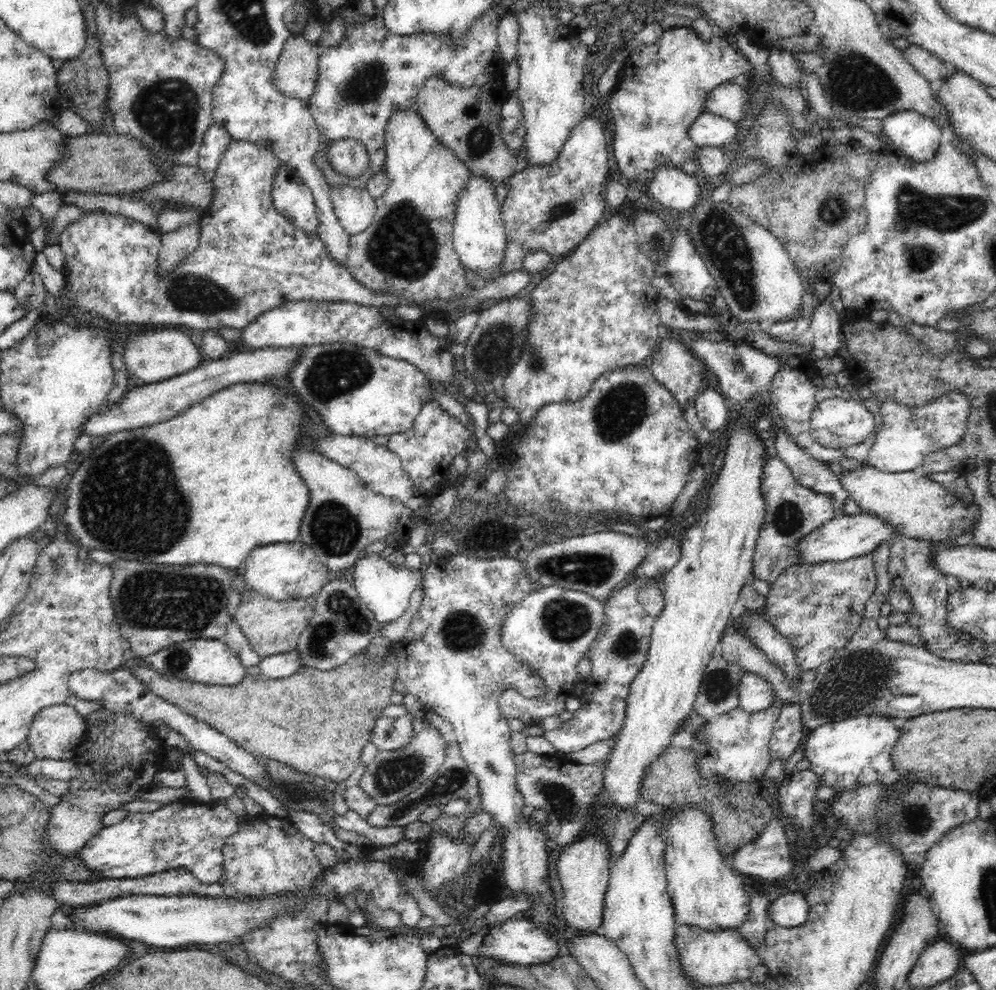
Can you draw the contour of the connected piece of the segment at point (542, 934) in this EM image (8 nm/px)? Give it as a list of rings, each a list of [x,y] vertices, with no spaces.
[[[523,916],[519,919],[514,917],[513,919],[505,920],[491,927],[484,925],[481,930],[468,939],[458,942],[454,950],[462,951],[462,953],[473,958],[479,955],[486,955],[488,958],[492,958],[494,962],[502,961],[502,963],[510,965],[531,965],[554,960],[558,956],[558,948],[560,946],[556,938],[550,935],[550,932],[536,927],[527,916]]]

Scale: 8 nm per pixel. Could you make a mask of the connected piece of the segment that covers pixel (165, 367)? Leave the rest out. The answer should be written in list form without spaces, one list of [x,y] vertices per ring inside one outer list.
[[[157,330],[156,332],[146,332],[136,334],[125,342],[123,362],[130,372],[130,377],[152,383],[166,380],[173,376],[178,376],[196,368],[202,362],[199,345],[192,342],[192,338],[180,330]]]

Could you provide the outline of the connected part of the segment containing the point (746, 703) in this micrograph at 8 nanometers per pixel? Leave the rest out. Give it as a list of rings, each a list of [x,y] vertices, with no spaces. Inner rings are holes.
[[[745,671],[739,684],[739,706],[745,711],[757,713],[774,703],[772,685],[760,675]]]

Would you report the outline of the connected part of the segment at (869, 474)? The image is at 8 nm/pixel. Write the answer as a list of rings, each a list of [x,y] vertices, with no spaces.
[[[863,463],[851,471],[839,476],[842,486],[848,491],[849,498],[861,508],[862,513],[882,517],[886,523],[894,525],[900,536],[931,542],[946,541],[973,529],[979,518],[979,508],[973,504],[964,504],[956,498],[942,483],[933,481],[919,471],[882,472],[874,466]]]

